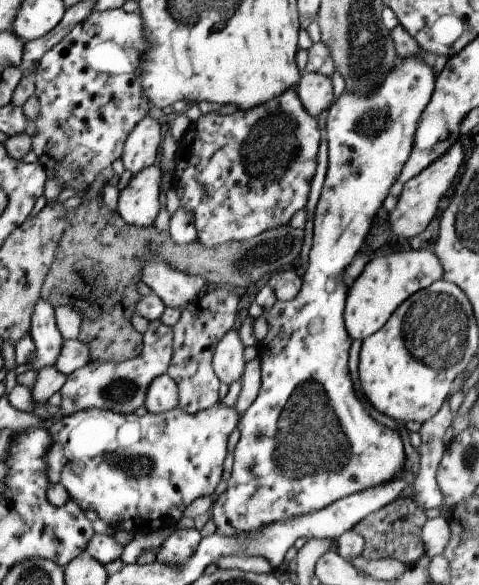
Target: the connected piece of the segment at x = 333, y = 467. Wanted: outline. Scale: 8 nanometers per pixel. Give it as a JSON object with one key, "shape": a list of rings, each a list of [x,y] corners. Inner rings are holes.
{"shape":[[[426,53],[414,55],[414,57],[406,57],[406,59],[400,58],[400,61],[394,65],[394,69],[382,79],[382,83],[378,86],[378,89],[374,89],[374,93],[368,93],[368,95],[360,95],[358,97],[358,94],[346,93],[344,90],[338,99],[328,108],[326,125],[324,125],[326,151],[328,152],[326,159],[328,162],[326,163],[324,184],[322,185],[320,197],[318,197],[318,203],[316,203],[314,216],[312,217],[314,226],[312,246],[310,247],[310,253],[308,253],[308,263],[306,268],[304,268],[304,273],[300,276],[301,289],[298,289],[296,297],[290,299],[290,301],[276,301],[263,316],[268,325],[268,331],[266,332],[266,337],[258,342],[256,346],[256,358],[258,359],[260,371],[260,390],[254,401],[252,401],[252,404],[239,417],[237,424],[239,439],[233,450],[233,463],[230,476],[226,483],[226,489],[224,489],[222,495],[213,499],[212,507],[210,507],[209,511],[210,520],[216,525],[215,533],[218,533],[218,535],[254,533],[254,531],[262,529],[264,525],[272,525],[272,521],[284,521],[284,519],[290,519],[290,517],[314,513],[314,511],[318,511],[318,509],[334,503],[334,501],[338,501],[342,497],[347,497],[348,495],[352,495],[352,493],[359,493],[360,491],[364,491],[364,489],[370,489],[374,485],[382,485],[382,483],[390,481],[392,477],[396,477],[404,469],[406,458],[398,432],[378,423],[369,416],[368,412],[359,403],[348,375],[348,351],[352,341],[348,337],[343,323],[344,303],[346,301],[348,285],[342,283],[342,273],[346,273],[346,265],[350,265],[354,261],[354,258],[357,257],[358,251],[360,251],[362,244],[365,243],[365,239],[368,237],[370,225],[372,225],[379,211],[381,211],[382,201],[388,197],[390,187],[394,185],[394,181],[398,179],[404,163],[410,157],[416,125],[422,115],[422,111],[428,105],[433,91],[435,76],[434,71],[432,71],[431,59]]]}

